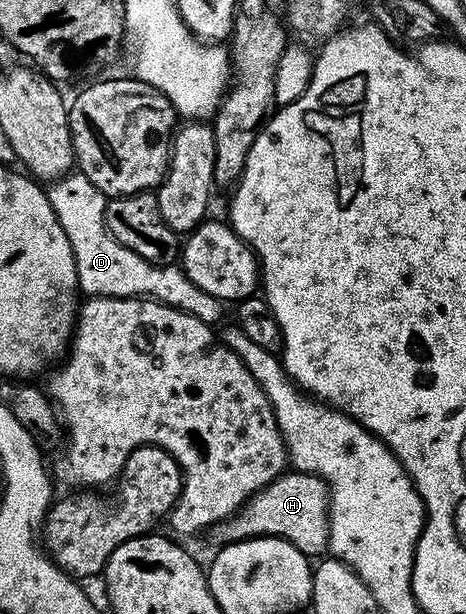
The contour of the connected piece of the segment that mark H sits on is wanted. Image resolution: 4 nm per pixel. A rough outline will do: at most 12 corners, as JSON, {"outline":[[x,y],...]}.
{"outline":[[288,470],[210,529],[219,546],[274,536],[308,558],[331,542],[331,490]]}

